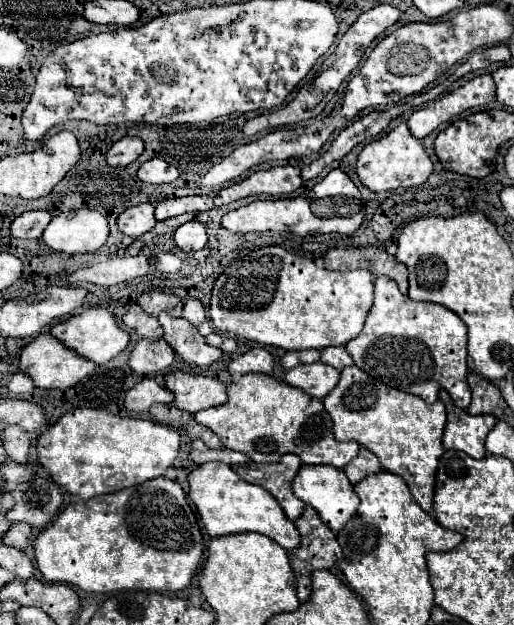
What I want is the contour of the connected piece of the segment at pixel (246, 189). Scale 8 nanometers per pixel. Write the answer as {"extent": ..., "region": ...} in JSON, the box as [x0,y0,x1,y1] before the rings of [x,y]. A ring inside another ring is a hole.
{"extent":[230,167,302,203],"region":[[[274,167],[268,171],[256,171],[248,179],[230,185],[230,203],[250,195],[286,195],[302,185],[298,167]]]}

